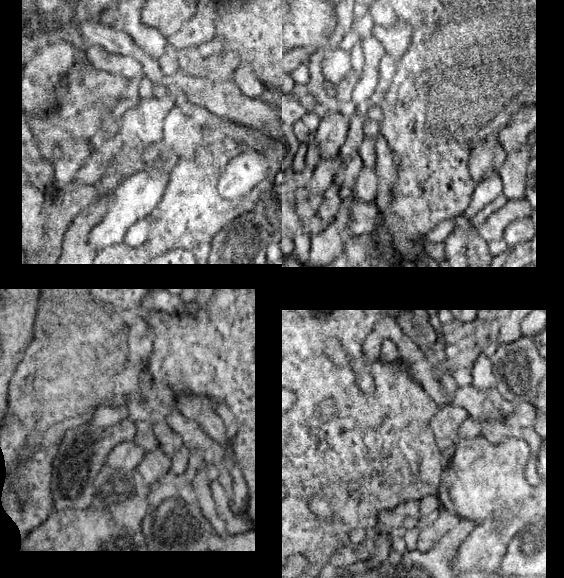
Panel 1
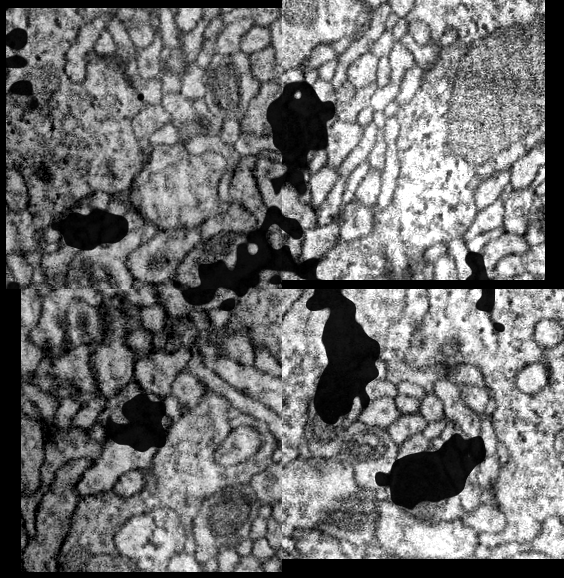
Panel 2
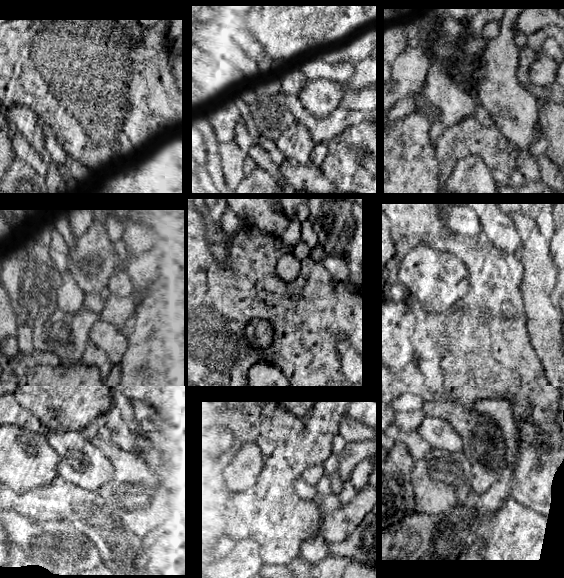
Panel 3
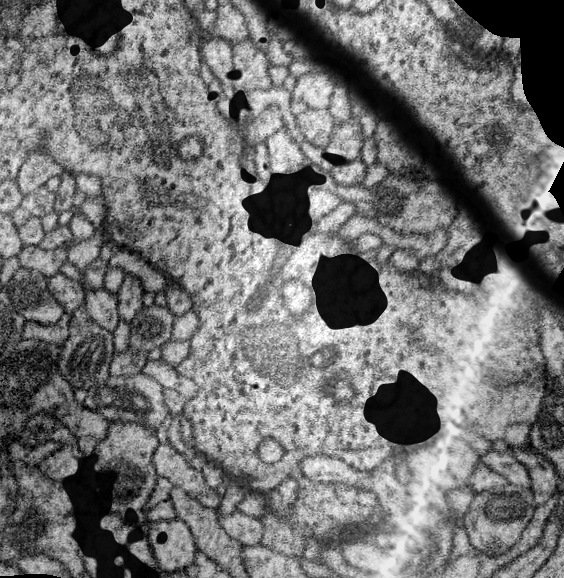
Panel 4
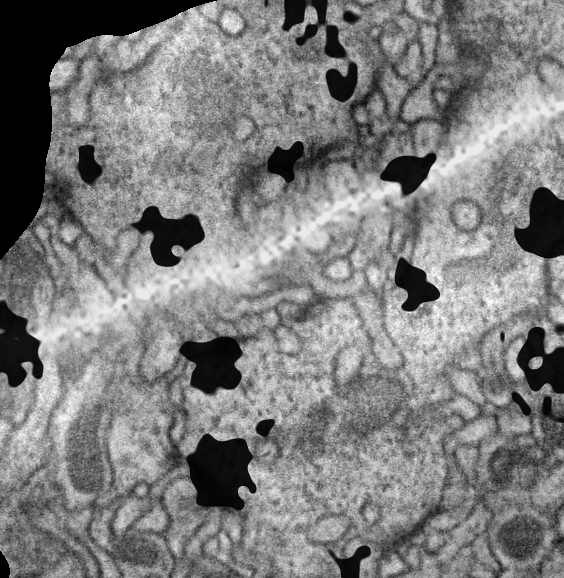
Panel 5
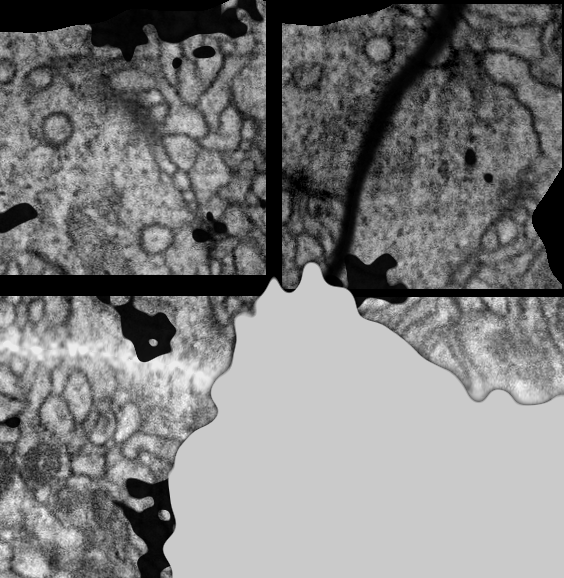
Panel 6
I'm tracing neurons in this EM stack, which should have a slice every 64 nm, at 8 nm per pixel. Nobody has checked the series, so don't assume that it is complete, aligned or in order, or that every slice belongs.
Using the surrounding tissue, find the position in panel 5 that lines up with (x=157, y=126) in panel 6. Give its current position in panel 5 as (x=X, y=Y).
(x=444, y=112)

